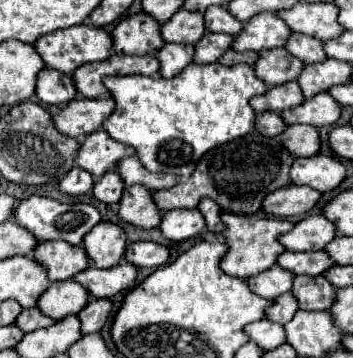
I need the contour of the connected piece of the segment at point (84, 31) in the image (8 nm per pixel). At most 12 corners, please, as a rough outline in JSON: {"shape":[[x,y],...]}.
{"shape":[[72,26],[34,44],[46,68],[72,74],[110,56],[104,28]]}

